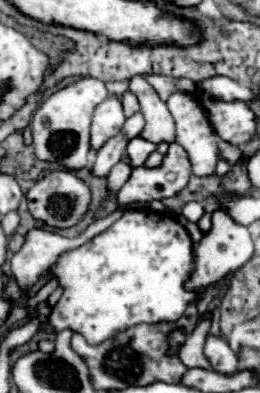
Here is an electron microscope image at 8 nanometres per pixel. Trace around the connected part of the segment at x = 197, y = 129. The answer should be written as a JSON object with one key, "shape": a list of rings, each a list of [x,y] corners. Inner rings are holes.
{"shape":[[[176,92],[176,94],[172,94],[168,98],[166,104],[168,104],[170,114],[174,116],[174,122],[176,122],[176,142],[180,146],[184,146],[184,150],[188,152],[190,162],[192,162],[192,172],[196,176],[210,176],[210,174],[214,174],[214,168],[216,168],[216,162],[218,162],[220,156],[224,156],[230,164],[236,164],[240,160],[242,150],[238,146],[232,146],[232,144],[228,144],[228,142],[224,142],[222,138],[216,136],[216,132],[212,130],[206,114],[202,110],[202,106],[198,104],[198,100],[194,96]]]}

